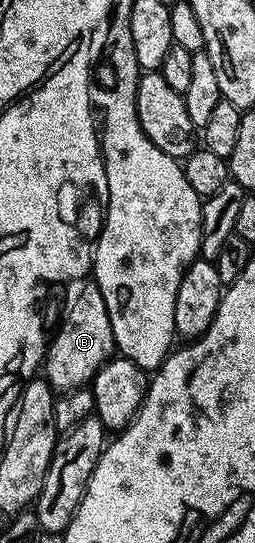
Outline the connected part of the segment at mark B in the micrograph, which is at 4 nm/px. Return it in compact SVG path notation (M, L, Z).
M73 277L67 280L64 291L64 307L59 320L60 332L49 338L42 360L42 375L52 386L53 392L63 393L79 387L87 387L102 365L113 358L116 351L114 333L110 325L110 313L106 313L106 301L98 289L95 278Z

